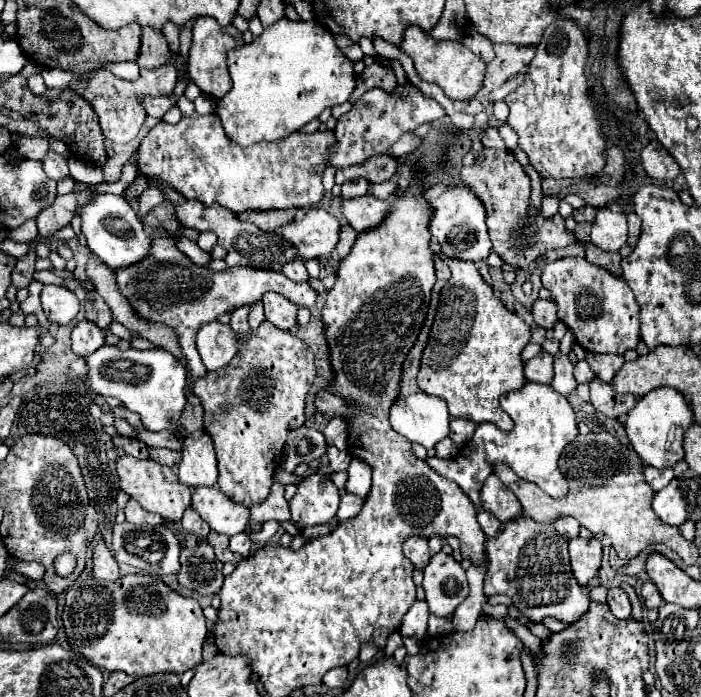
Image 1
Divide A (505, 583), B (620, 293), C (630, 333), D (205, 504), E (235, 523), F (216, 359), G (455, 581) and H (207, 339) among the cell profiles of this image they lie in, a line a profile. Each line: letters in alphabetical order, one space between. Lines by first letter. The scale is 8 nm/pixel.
A
B C
D E
F H
G

